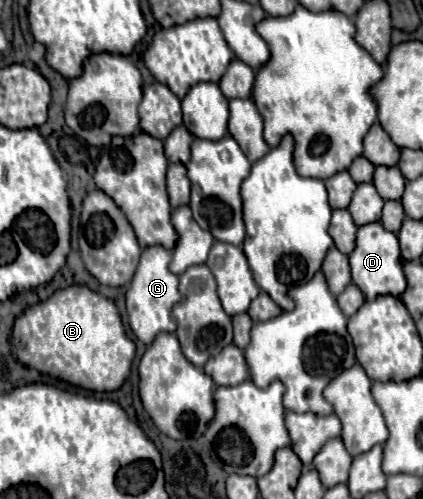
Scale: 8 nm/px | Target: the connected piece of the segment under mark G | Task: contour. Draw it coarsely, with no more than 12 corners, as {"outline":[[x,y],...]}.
{"outline":[[144,249],[126,291],[130,329],[146,345],[176,331],[184,299],[172,253]]}

